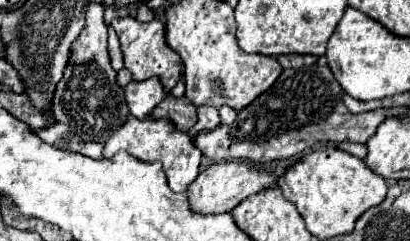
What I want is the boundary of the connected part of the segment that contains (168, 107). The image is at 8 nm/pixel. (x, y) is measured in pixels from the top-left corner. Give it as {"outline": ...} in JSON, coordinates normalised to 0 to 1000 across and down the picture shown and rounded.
{"outline":[[[412,386],[412,411],[402,411],[402,427],[388,427],[383,452],[373,452],[373,485],[412,485],[437,544],[461,544],[480,510],[480,444],[461,427],[456,402],[422,402]]]}

